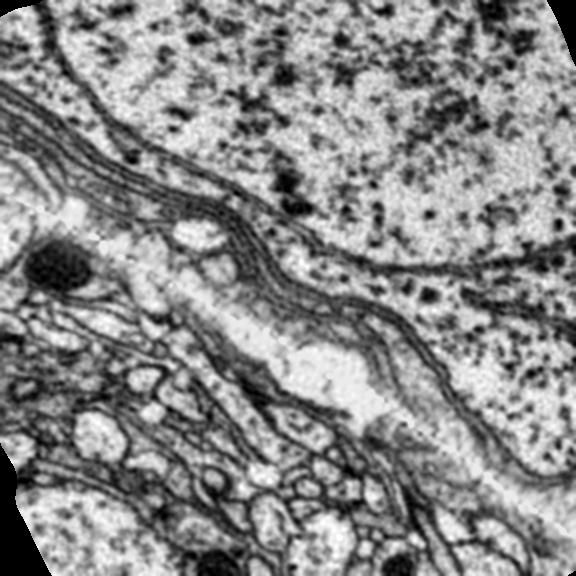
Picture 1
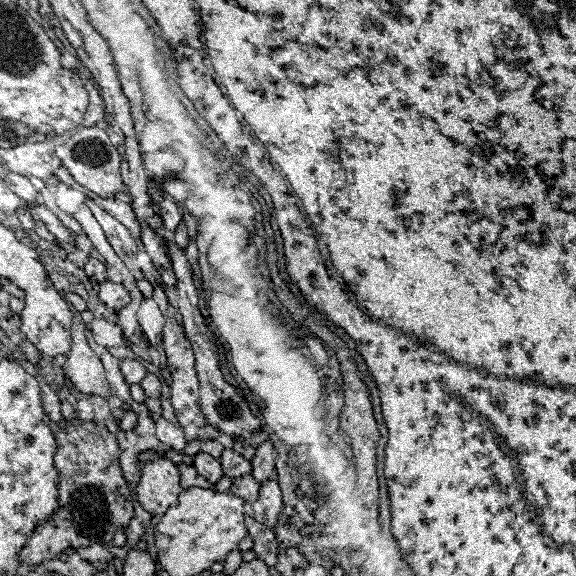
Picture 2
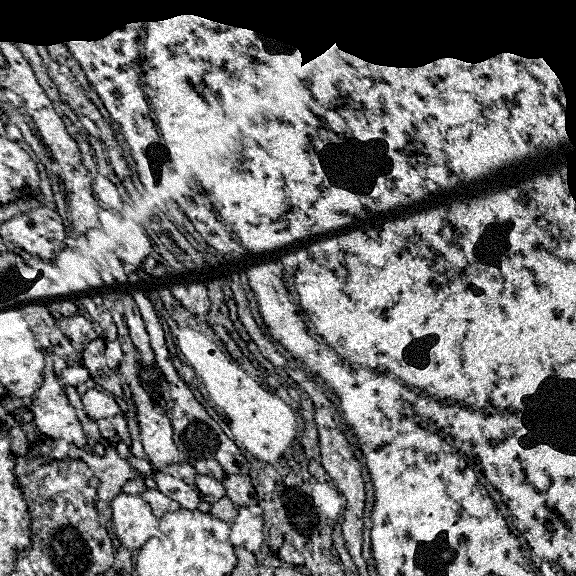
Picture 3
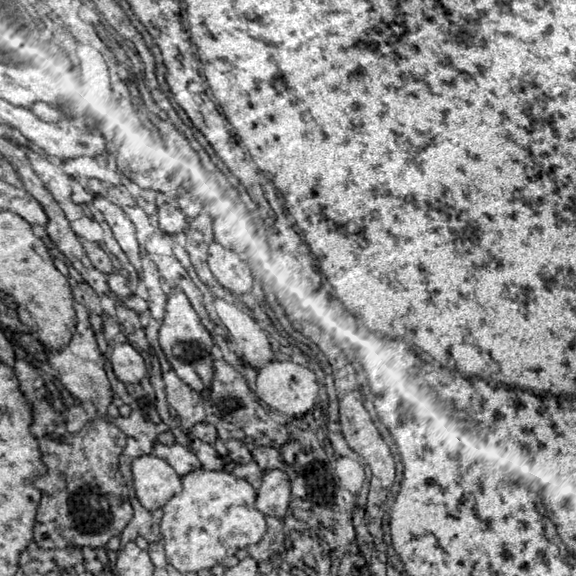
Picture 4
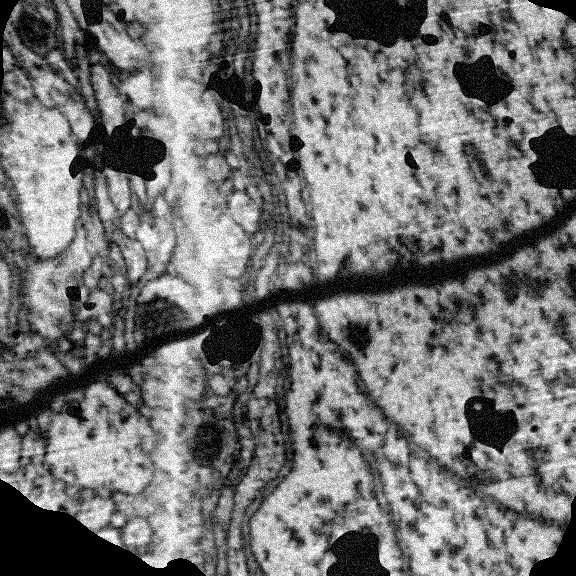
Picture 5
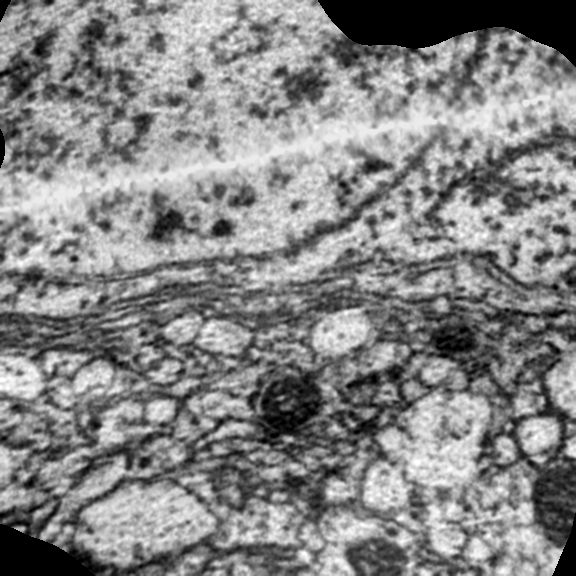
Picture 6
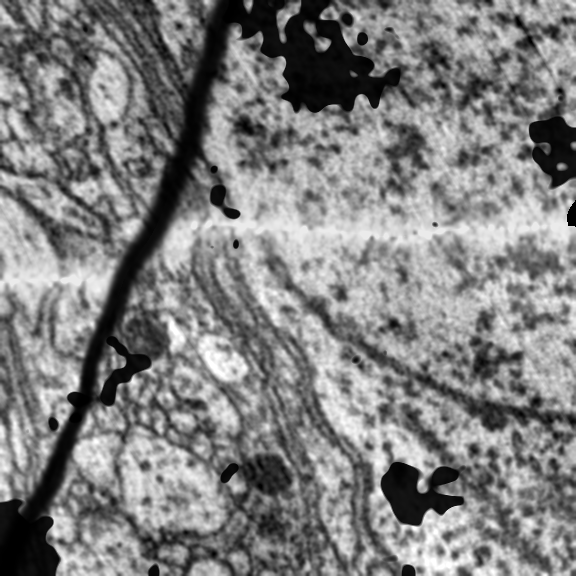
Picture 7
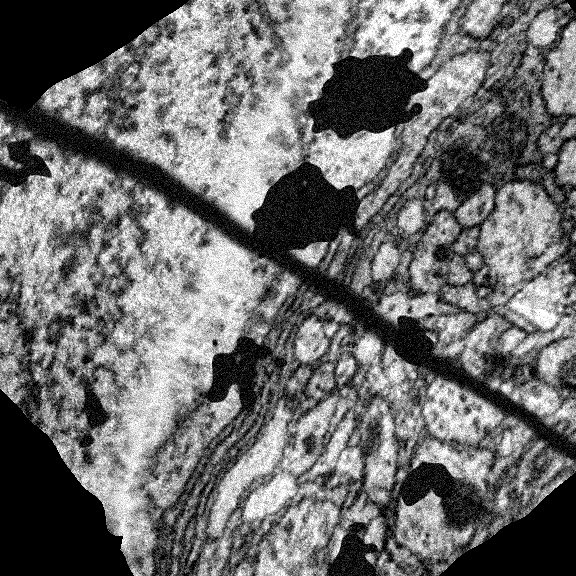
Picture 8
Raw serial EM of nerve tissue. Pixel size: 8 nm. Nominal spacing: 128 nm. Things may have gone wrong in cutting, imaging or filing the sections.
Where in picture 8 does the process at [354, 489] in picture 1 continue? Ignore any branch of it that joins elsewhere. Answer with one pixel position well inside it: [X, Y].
[467, 238]

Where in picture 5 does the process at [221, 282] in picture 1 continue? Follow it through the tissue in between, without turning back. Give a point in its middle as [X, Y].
[243, 211]

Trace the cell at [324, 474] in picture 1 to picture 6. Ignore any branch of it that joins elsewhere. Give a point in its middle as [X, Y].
[388, 394]

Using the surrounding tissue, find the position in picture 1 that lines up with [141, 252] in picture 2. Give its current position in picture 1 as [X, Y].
[143, 327]

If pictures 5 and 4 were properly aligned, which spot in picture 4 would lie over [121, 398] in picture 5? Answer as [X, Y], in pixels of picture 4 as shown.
[215, 467]

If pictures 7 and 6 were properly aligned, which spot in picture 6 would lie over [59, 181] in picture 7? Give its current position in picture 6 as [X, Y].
[89, 458]

